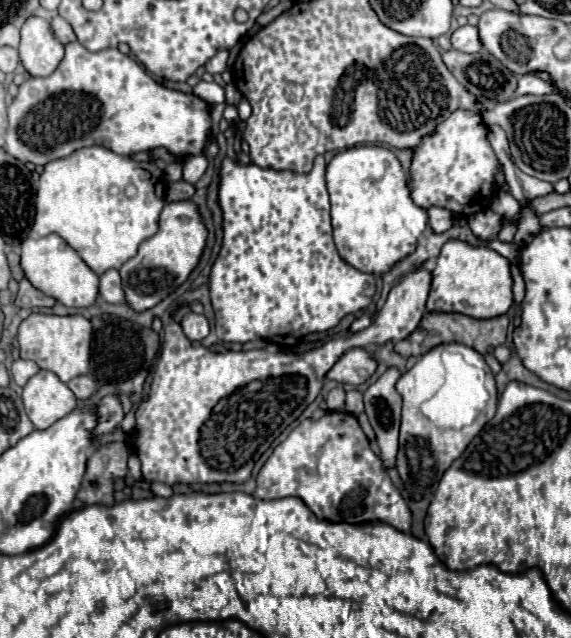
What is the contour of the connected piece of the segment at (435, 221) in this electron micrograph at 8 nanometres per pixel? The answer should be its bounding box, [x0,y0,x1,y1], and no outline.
[427,206,454,233]

